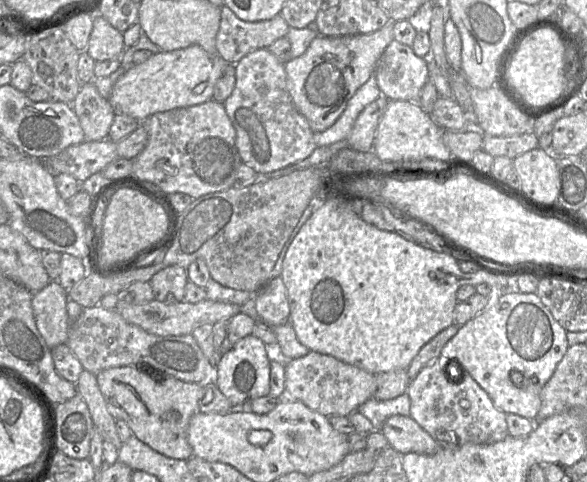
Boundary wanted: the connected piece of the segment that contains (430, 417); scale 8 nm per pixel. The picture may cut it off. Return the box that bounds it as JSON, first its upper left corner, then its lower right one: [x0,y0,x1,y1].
[407,356,506,448]

